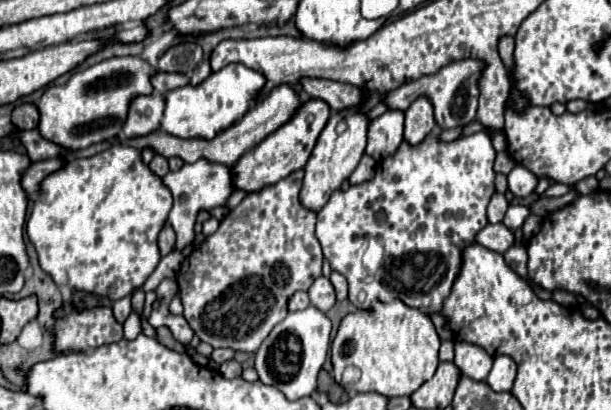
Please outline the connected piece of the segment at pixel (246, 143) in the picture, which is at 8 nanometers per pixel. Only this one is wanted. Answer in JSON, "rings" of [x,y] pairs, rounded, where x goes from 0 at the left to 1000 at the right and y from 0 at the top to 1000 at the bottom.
{"rings":[[[460,205],[460,210],[447,215],[434,239],[427,239],[388,302],[381,302],[378,312],[365,317],[365,322],[355,327],[349,341],[326,341],[326,337],[300,341],[300,337],[280,332],[280,327],[270,327],[267,317],[254,317],[254,322],[247,322],[247,327],[224,332],[224,337],[205,337],[205,341],[198,341],[198,337],[191,332],[188,346],[205,351],[205,356],[218,356],[218,361],[224,361],[224,366],[247,361],[254,376],[264,376],[264,380],[270,380],[270,385],[290,380],[290,385],[296,385],[296,390],[306,395],[306,400],[336,385],[339,395],[355,395],[355,400],[381,405],[404,366],[417,361],[430,337],[437,337],[440,327],[447,327],[450,317],[457,317],[463,302],[470,302],[470,298],[480,288],[480,278],[483,278],[493,259],[496,259],[493,229],[483,224],[480,210]]]}

